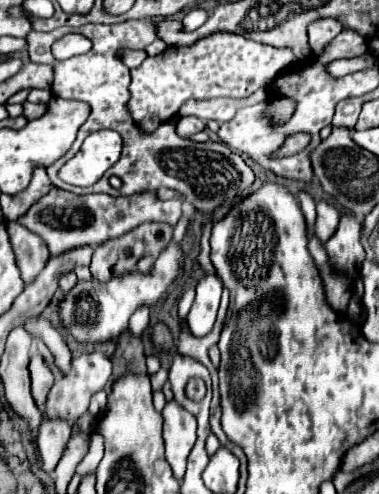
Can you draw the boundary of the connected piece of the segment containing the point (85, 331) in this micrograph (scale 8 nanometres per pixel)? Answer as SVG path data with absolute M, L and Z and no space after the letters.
M181 217L177 221L177 225L173 227L171 243L167 245L167 249L163 249L163 253L159 255L159 259L151 267L153 271L125 273L125 275L115 277L107 283L101 283L95 279L79 281L71 291L67 291L63 301L59 303L59 317L61 317L61 325L73 335L73 339L79 341L81 345L87 345L87 343L97 345L97 343L115 341L121 333L127 331L129 317L133 315L135 309L153 307L157 301L161 301L163 295L169 291L169 287L173 285L173 281L181 273L183 251L179 247L179 241L183 239L185 229L187 229L187 217Z

